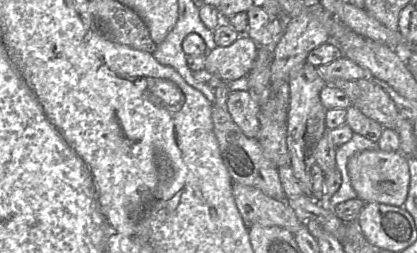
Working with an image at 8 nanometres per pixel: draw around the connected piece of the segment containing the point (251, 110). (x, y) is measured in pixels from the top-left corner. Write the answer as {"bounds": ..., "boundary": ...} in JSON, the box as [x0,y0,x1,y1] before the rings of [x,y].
{"bounds":[226,90,260,139],"boundary":[[[247,90],[230,92],[226,110],[248,138],[257,139],[260,131],[260,105]]]}

